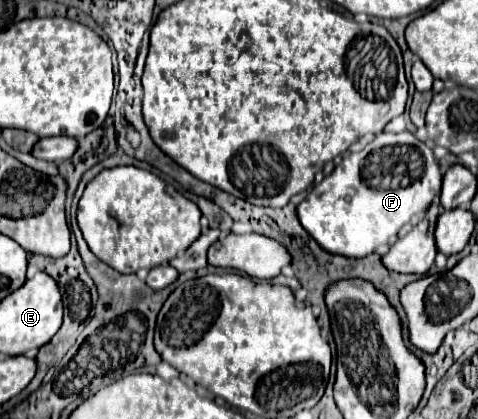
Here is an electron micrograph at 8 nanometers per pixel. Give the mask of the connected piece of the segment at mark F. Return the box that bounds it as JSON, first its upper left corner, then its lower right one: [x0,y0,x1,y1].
[298,132,442,258]

